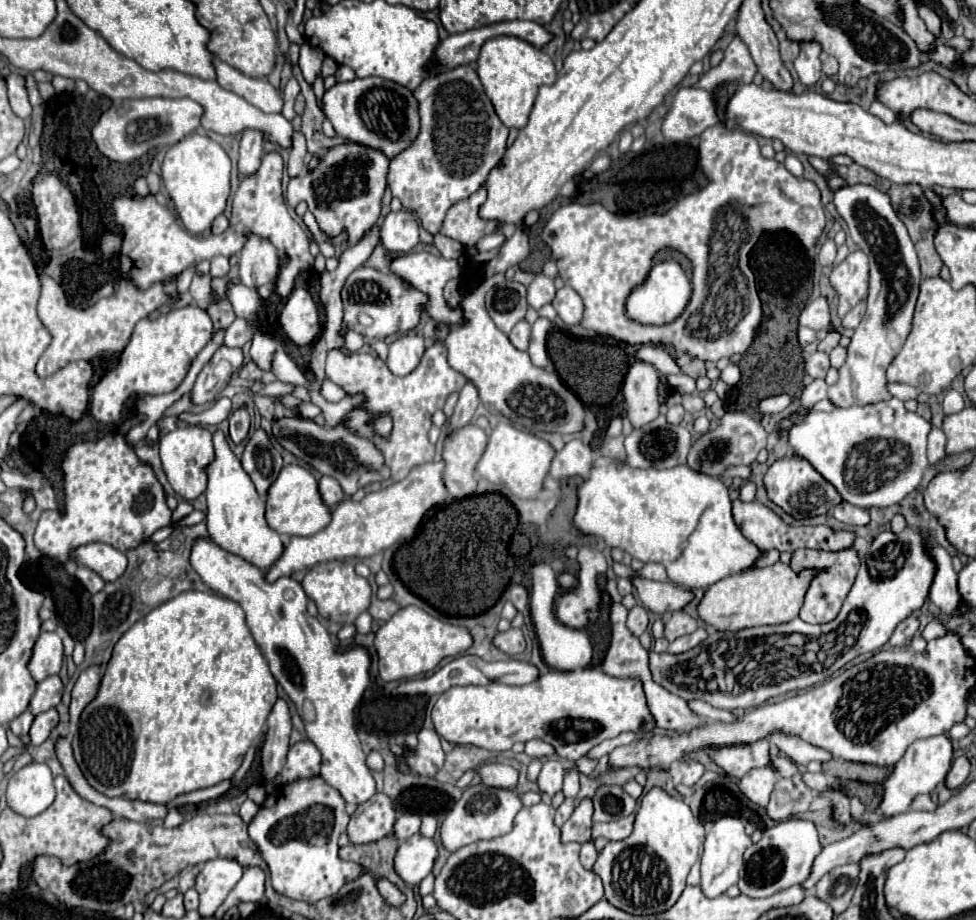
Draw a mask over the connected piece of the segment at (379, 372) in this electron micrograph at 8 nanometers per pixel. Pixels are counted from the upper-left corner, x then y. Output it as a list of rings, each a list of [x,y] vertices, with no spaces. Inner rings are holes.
[[[443,341],[431,343],[425,349],[421,363],[415,367],[415,371],[411,371],[405,377],[393,375],[377,355],[353,353],[351,357],[347,357],[341,351],[333,349],[327,355],[327,377],[339,387],[343,387],[345,393],[349,395],[363,393],[367,397],[367,403],[363,403],[359,409],[353,409],[349,413],[345,427],[355,435],[371,439],[381,449],[387,467],[393,469],[393,475],[409,475],[413,467],[433,461],[435,445],[431,445],[427,437],[433,425],[431,417],[437,409],[445,405],[445,399],[451,393],[459,393],[467,383],[467,379],[459,371],[451,369],[451,365],[447,363],[447,347]],[[383,413],[393,415],[393,431],[387,439],[377,437],[373,433],[373,427],[367,423],[369,419]]]

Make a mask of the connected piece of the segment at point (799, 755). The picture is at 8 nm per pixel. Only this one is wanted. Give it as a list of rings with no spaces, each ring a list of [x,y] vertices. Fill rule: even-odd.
[[[773,733],[769,735],[769,743],[775,743],[789,759],[793,759],[797,765],[807,765],[809,761],[829,761],[831,753],[827,753],[825,749],[813,747],[805,741],[801,741],[799,737],[793,735],[783,735],[783,733]]]

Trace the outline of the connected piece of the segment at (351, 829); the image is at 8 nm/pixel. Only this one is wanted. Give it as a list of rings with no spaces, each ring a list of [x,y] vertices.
[[[375,793],[369,801],[361,803],[351,815],[347,835],[353,845],[373,843],[393,831],[395,809],[385,793]]]

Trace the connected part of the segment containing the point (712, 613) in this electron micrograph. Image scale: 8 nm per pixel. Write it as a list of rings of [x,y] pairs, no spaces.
[[[775,563],[763,569],[735,573],[711,585],[697,605],[699,617],[717,631],[739,631],[755,625],[787,623],[799,615],[805,591],[815,571],[793,573],[789,565]]]

